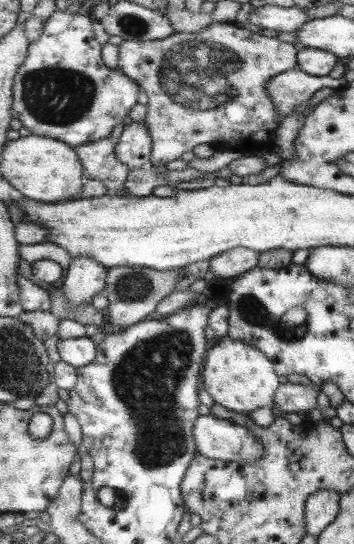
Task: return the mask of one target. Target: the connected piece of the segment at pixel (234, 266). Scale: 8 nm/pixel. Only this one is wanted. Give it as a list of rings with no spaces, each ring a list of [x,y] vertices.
[[[237,247],[209,260],[209,271],[217,279],[240,277],[258,266],[260,254],[260,251],[247,247]]]

